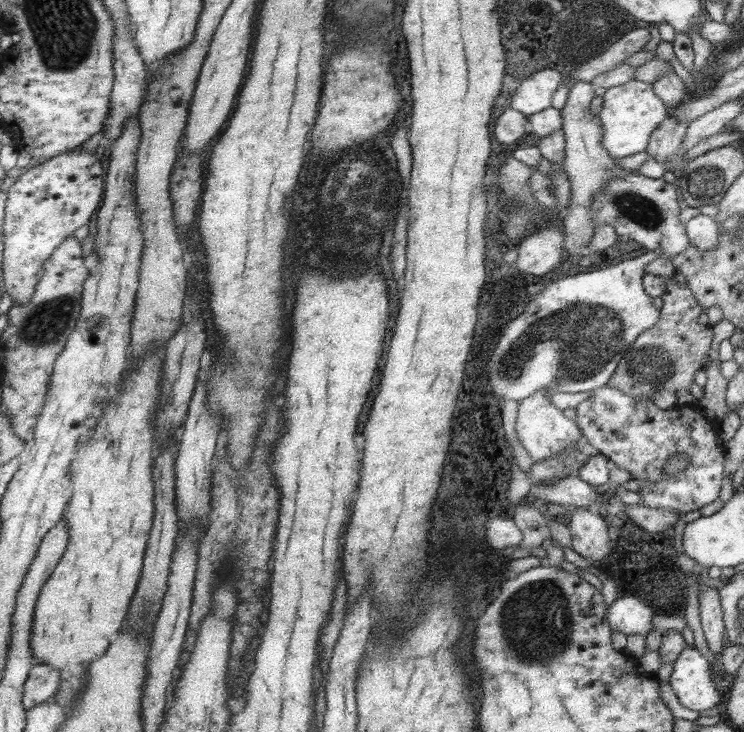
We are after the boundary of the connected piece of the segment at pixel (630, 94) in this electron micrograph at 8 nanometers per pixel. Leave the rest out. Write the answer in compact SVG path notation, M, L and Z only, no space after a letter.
M630 79L624 84L605 90L603 105L597 116L602 120L601 147L612 158L632 156L646 150L653 131L660 127L665 119L670 120L672 108L653 90L653 83Z

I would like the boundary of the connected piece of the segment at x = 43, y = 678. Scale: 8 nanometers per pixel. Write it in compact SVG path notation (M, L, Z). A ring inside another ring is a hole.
M38 662L33 665L24 686L24 705L32 708L46 702L56 694L60 686L59 671Z

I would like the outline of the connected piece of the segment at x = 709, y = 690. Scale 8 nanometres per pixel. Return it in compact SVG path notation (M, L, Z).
M695 646L684 647L671 665L669 683L682 706L700 712L718 705L721 696L711 664Z

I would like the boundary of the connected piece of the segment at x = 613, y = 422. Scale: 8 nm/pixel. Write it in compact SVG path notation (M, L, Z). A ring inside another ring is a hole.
M604 386L575 407L575 422L581 427L585 442L606 456L611 466L627 470L631 479L640 484L637 493L641 504L648 508L676 510L691 517L722 494L723 479L727 478L722 425L707 416L698 401L695 403L663 410L646 396L628 395ZM678 454L688 457L690 465L682 478L668 480L663 473L664 466Z

